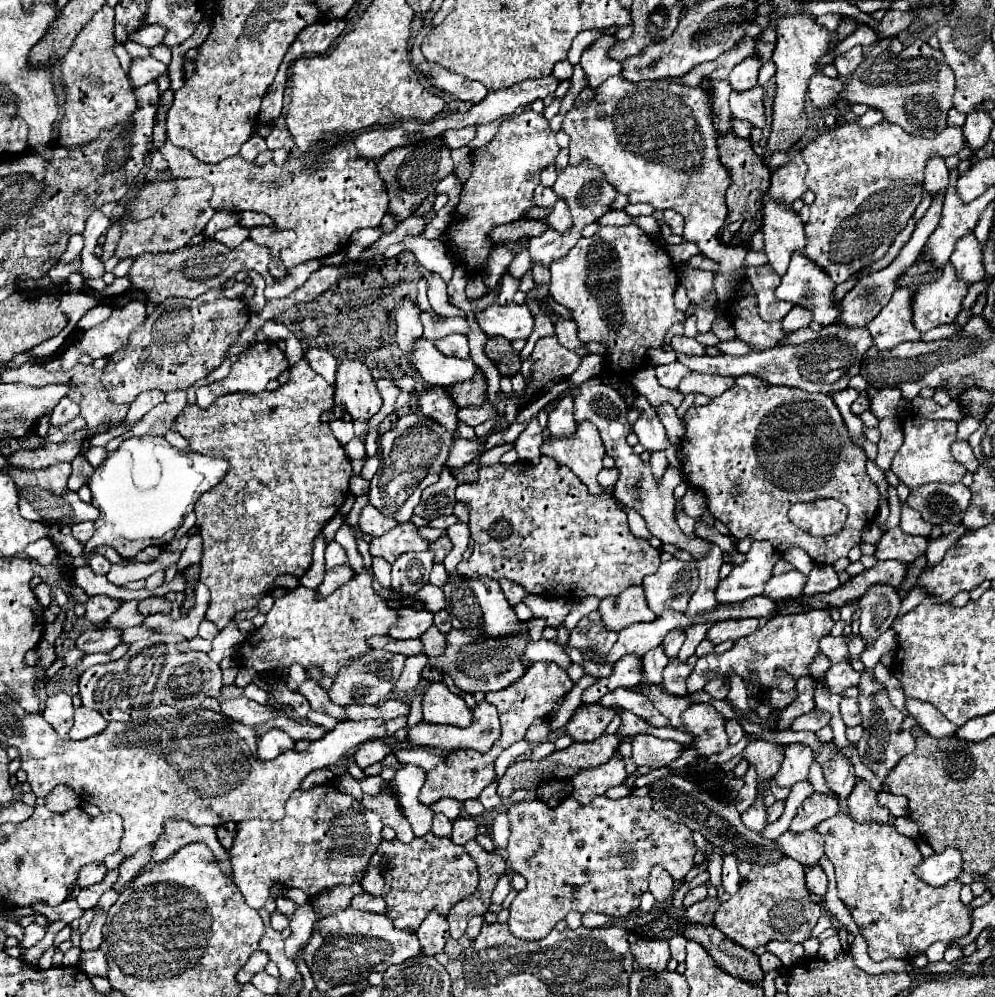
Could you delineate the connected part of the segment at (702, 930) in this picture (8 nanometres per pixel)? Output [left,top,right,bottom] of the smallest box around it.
[683,924,763,980]

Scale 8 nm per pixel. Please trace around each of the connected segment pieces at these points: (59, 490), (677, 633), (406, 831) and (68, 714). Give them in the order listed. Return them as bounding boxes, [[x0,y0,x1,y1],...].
[[5,464,99,526],[661,630,685,658],[363,790,415,842],[43,694,73,736]]

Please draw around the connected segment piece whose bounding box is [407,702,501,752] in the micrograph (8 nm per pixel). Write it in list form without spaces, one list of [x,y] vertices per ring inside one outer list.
[[[481,702],[471,712],[473,712],[473,724],[469,728],[419,722],[413,728],[409,728],[407,742],[411,746],[423,746],[435,750],[471,748],[471,750],[487,752],[491,750],[491,746],[497,742],[501,734],[497,710],[489,702]]]

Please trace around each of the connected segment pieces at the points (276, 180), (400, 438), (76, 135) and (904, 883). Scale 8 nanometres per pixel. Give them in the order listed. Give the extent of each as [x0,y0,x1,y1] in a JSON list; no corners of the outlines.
[[159,140,387,268],[369,412,455,522],[57,4,137,148],[815,812,971,962]]

